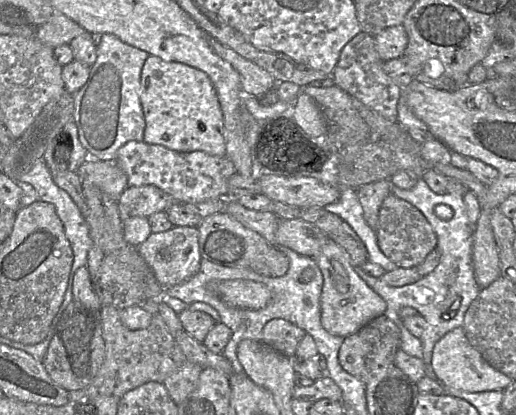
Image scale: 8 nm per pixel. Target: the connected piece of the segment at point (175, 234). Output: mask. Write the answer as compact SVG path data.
M176 227L161 233L151 233L137 247L139 254L152 269L158 283L163 287L178 285L196 275L200 268L198 229L195 227Z

